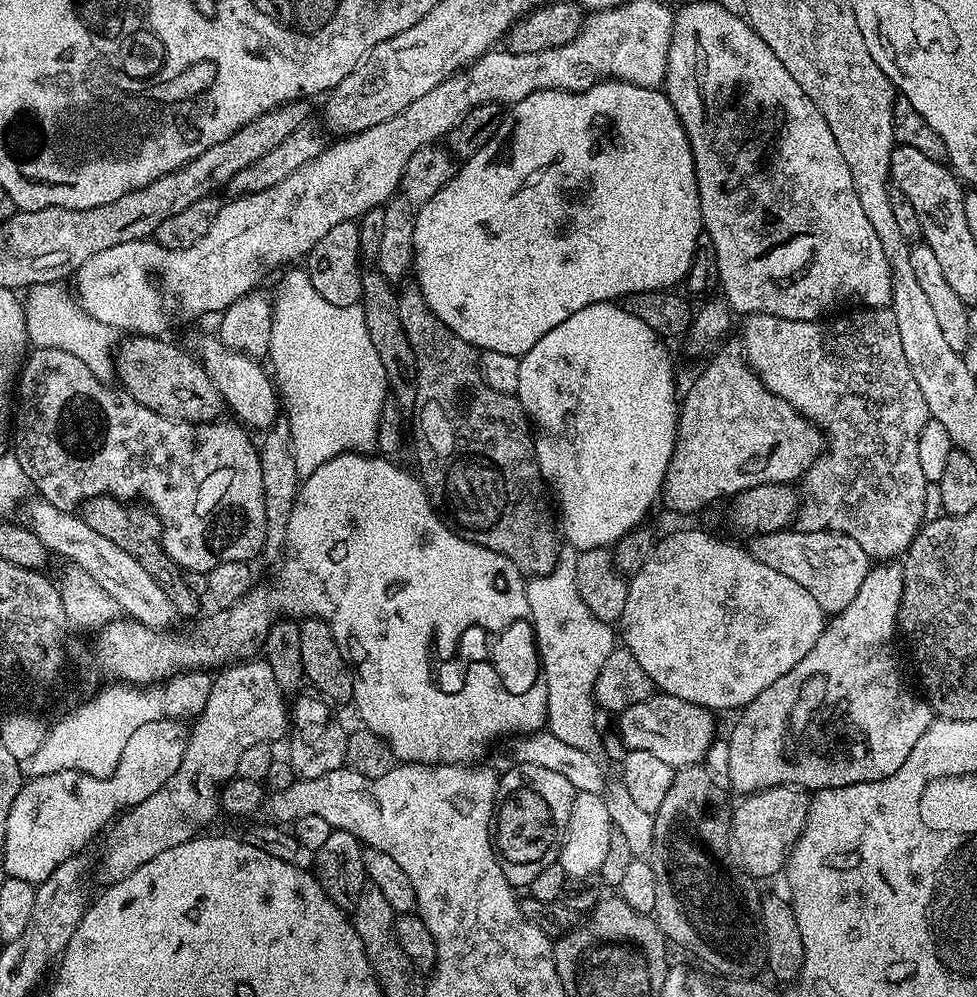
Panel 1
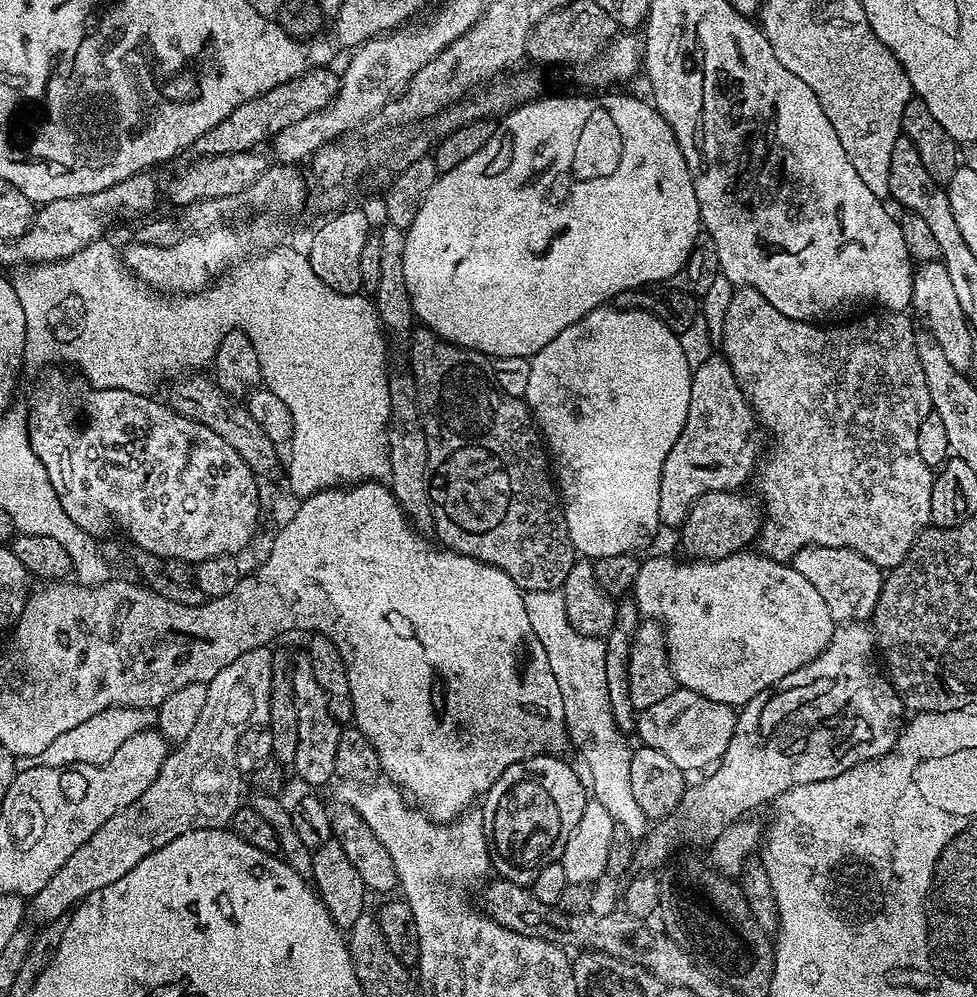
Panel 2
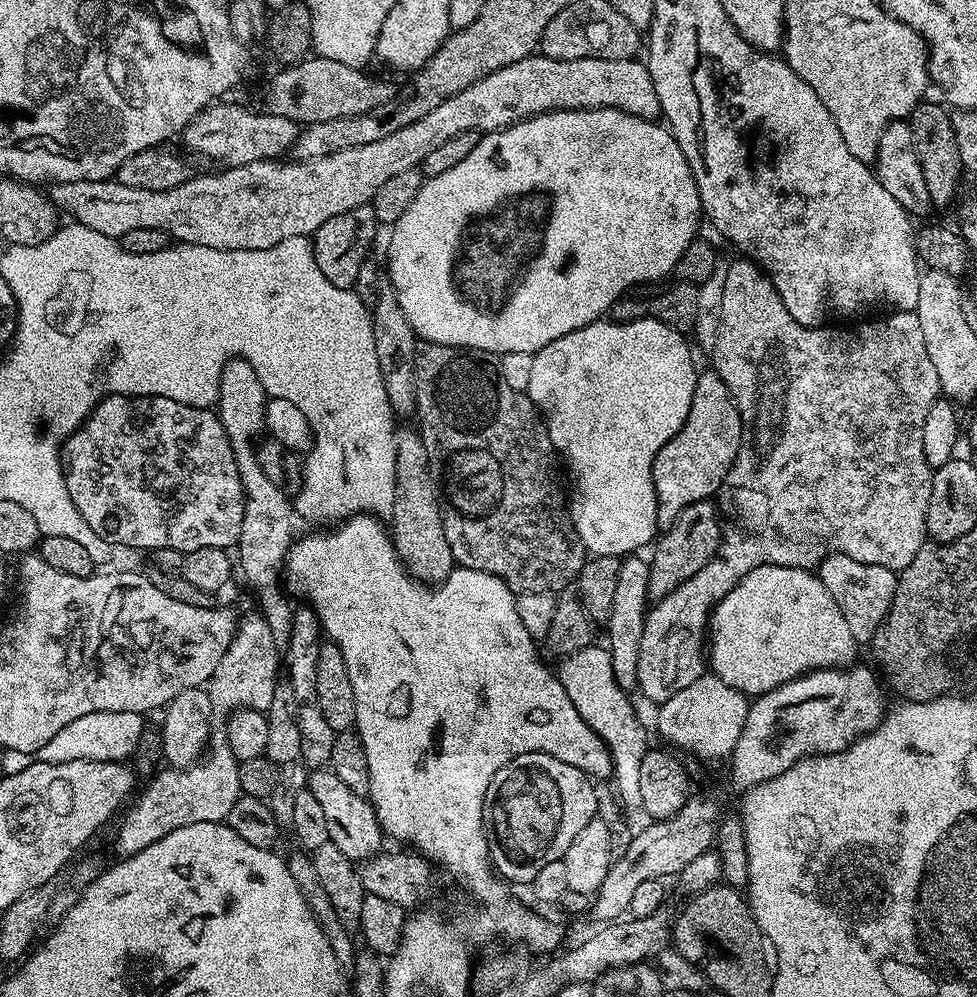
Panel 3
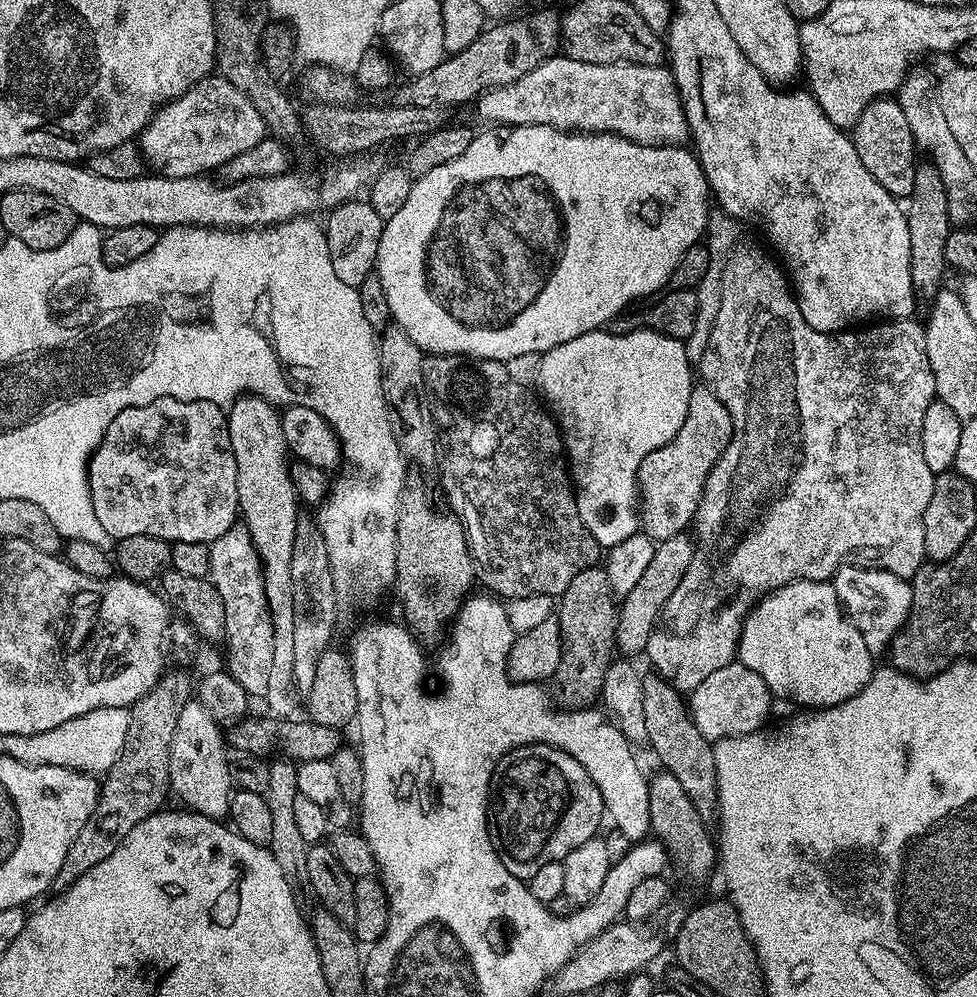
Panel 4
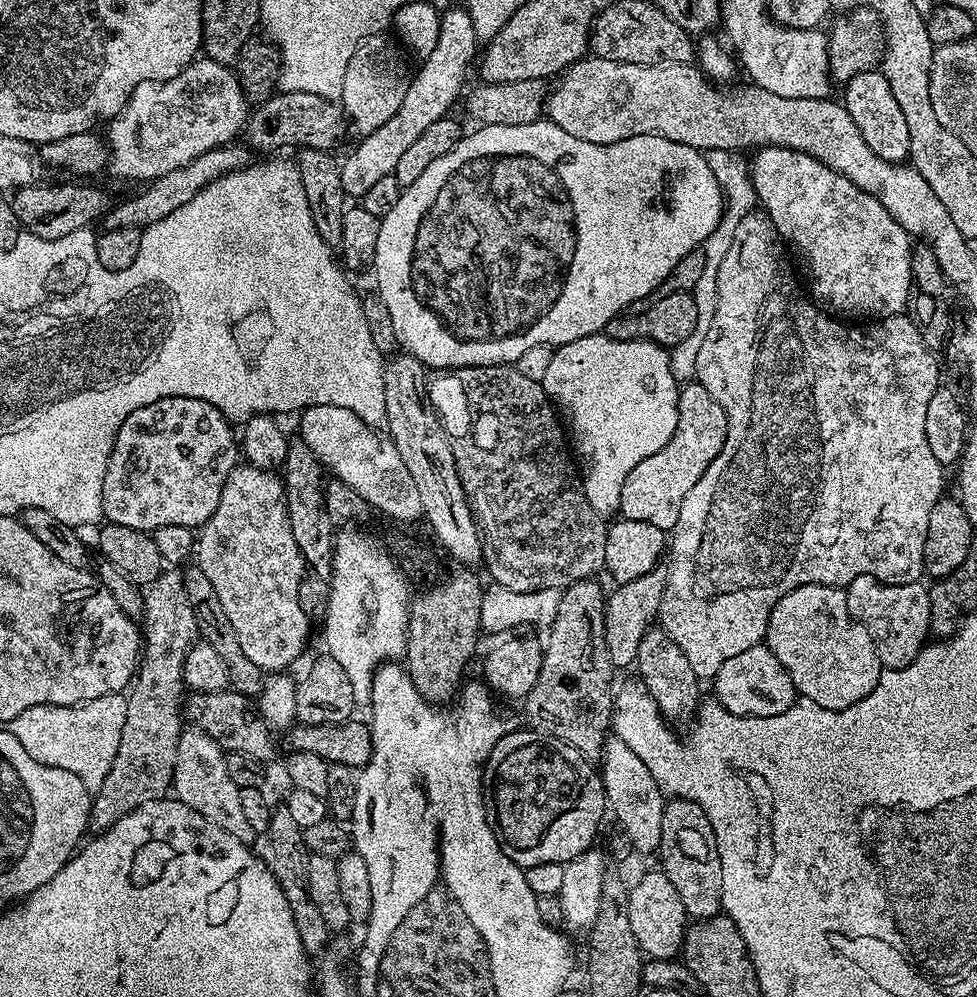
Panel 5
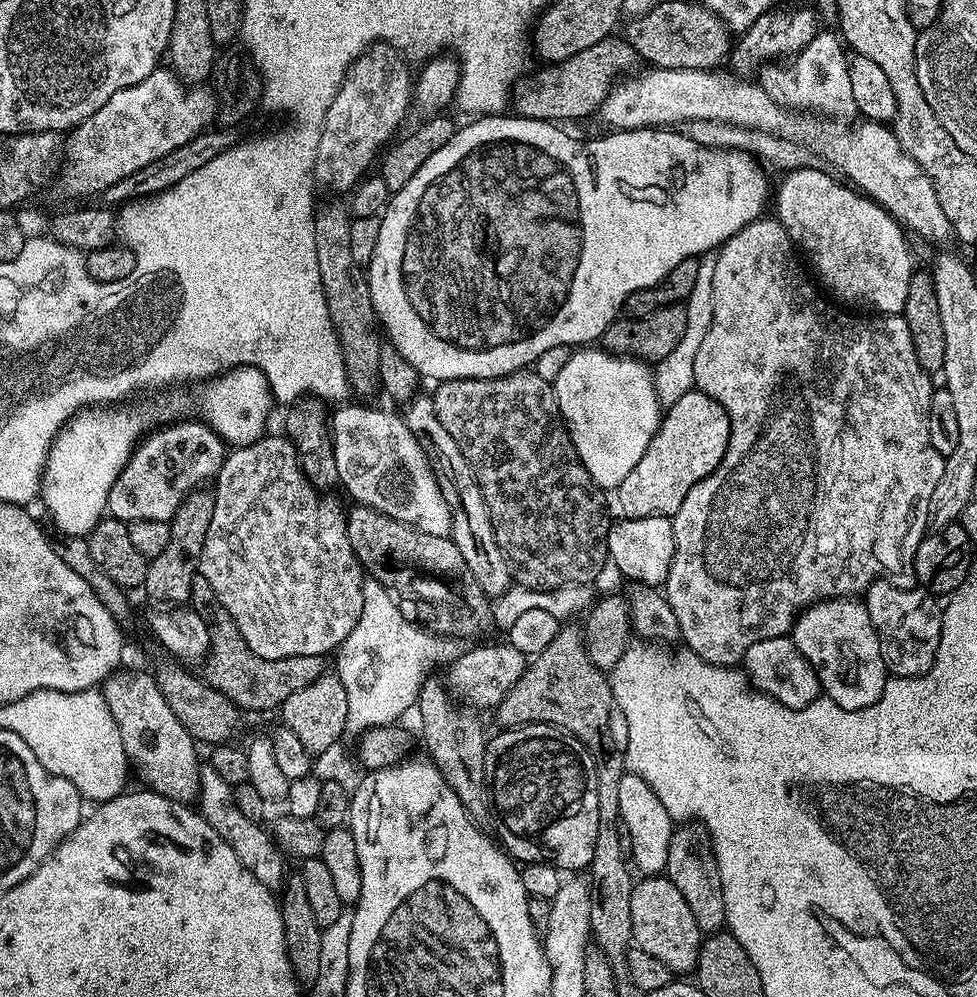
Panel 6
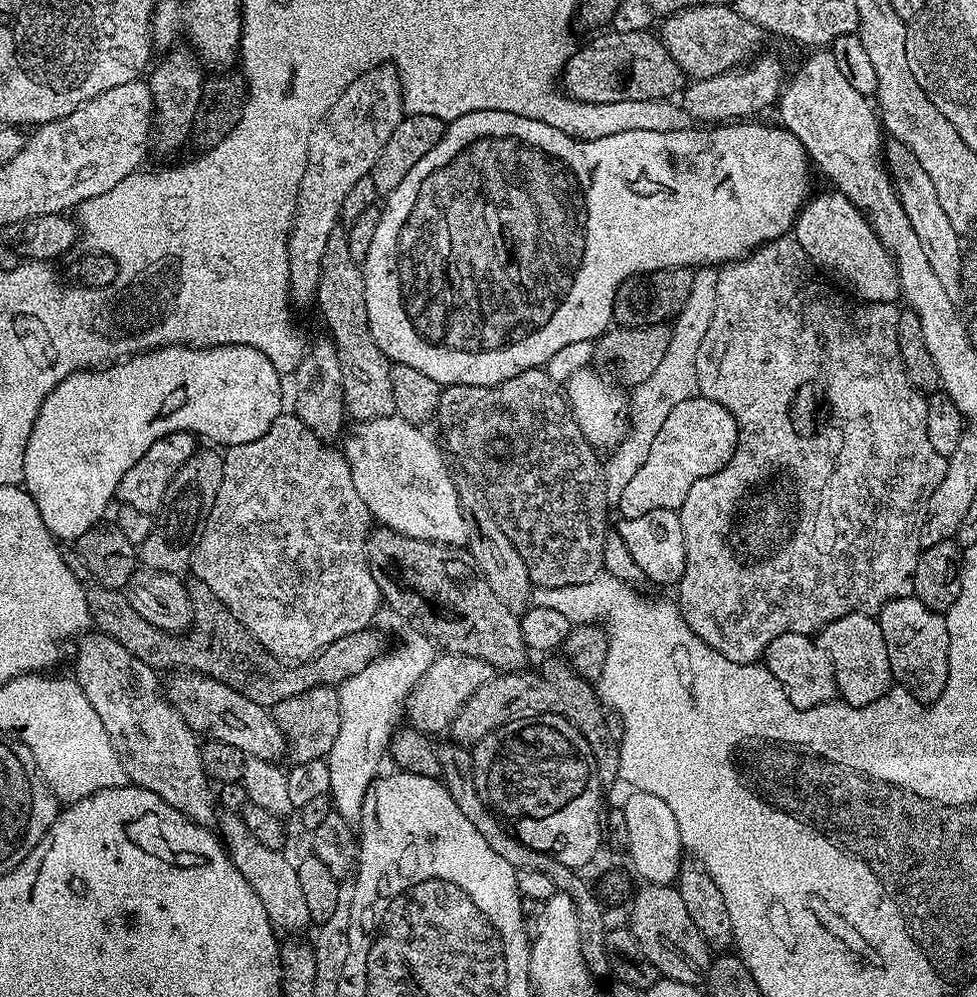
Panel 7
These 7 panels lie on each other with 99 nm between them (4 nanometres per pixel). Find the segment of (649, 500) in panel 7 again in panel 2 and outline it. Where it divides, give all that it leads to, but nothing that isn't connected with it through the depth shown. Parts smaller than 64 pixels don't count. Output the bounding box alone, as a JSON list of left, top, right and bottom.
[658,355,752,529]

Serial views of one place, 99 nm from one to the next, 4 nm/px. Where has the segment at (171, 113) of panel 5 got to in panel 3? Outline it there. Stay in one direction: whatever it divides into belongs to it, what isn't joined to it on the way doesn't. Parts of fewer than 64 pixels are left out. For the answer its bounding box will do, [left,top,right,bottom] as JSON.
[182,102,301,168]

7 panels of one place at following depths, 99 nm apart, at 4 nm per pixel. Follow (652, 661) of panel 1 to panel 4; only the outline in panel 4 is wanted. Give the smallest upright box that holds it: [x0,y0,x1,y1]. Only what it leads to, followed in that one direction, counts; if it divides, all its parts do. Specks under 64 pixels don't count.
[738,580,874,710]

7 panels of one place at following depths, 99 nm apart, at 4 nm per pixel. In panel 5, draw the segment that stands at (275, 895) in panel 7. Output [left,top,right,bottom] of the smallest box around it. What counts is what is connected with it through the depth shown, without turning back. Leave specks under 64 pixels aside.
[171,726,258,845]

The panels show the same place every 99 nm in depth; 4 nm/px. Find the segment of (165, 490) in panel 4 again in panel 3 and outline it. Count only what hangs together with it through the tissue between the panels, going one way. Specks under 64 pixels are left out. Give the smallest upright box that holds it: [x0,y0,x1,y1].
[62,396,244,552]

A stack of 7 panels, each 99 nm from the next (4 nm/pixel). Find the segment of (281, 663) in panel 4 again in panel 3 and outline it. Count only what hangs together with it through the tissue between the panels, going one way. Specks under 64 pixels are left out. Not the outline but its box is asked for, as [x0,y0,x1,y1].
[218,358,294,642]

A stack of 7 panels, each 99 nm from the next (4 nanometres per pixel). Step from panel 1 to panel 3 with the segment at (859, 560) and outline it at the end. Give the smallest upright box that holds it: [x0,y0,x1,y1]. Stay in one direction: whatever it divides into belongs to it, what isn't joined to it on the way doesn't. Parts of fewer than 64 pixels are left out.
[818,554,897,642]

